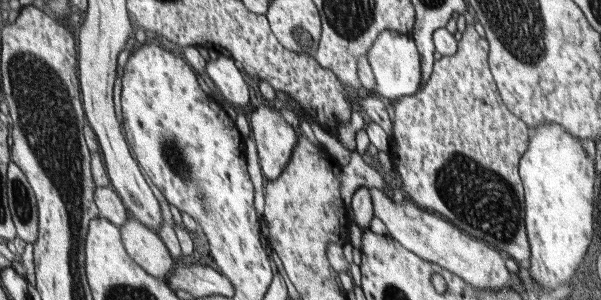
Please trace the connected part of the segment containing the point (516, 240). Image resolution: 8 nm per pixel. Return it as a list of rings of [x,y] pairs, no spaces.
[[[466,26],[466,30],[462,32],[462,38],[458,40],[458,50],[452,58],[438,58],[438,62],[434,60],[432,64],[432,70],[430,70],[430,78],[428,82],[414,94],[414,96],[406,96],[406,98],[400,98],[394,102],[394,116],[392,116],[392,138],[394,138],[394,146],[392,150],[388,152],[390,160],[392,160],[392,166],[396,168],[398,172],[398,178],[402,180],[402,192],[404,196],[416,204],[416,208],[430,208],[438,214],[442,214],[448,222],[452,222],[456,228],[464,230],[464,234],[470,234],[472,238],[480,240],[480,242],[486,242],[490,248],[494,250],[502,250],[506,252],[514,262],[528,262],[530,260],[530,244],[528,244],[528,236],[526,236],[526,222],[524,222],[524,186],[522,186],[522,180],[520,180],[520,174],[518,174],[518,162],[522,158],[522,154],[526,152],[526,146],[528,146],[528,128],[524,126],[524,122],[520,122],[518,116],[514,116],[500,100],[500,94],[496,90],[496,82],[490,74],[490,68],[488,68],[488,42],[486,38],[480,38],[472,26]]]

